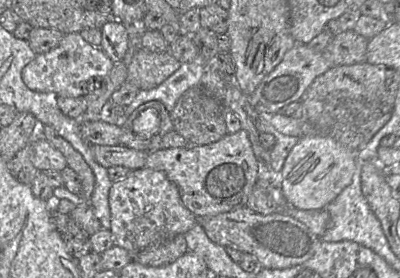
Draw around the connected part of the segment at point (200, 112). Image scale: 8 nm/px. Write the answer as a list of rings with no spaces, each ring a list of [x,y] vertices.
[[[200,85],[186,90],[170,112],[173,130],[186,139],[188,145],[206,145],[220,140],[228,132],[225,123],[228,109]]]

